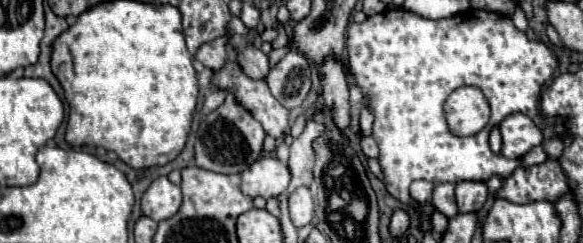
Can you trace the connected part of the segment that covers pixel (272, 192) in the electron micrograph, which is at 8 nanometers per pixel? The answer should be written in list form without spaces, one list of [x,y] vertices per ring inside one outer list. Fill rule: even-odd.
[[[261,157],[241,173],[241,189],[249,197],[277,197],[291,181],[291,171],[287,163],[277,157]]]

